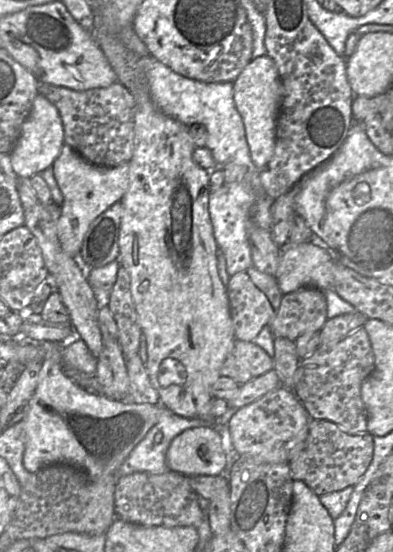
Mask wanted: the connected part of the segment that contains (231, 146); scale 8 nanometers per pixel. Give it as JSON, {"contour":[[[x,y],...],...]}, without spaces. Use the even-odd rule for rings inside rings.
{"contour":[[[151,55],[140,57],[138,65],[144,70],[151,100],[164,115],[172,117],[186,125],[200,123],[206,127],[207,147],[216,166],[222,166],[229,160],[245,164],[249,169],[260,170],[252,162],[245,136],[243,120],[236,109],[233,99],[233,82],[204,82],[176,73]]]}

